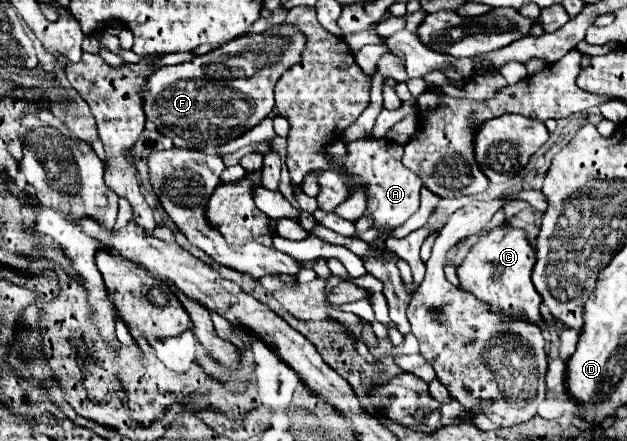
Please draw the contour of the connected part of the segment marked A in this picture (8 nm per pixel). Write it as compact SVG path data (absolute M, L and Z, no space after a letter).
M367 137L367 139L357 139L349 143L347 149L349 149L347 157L333 159L333 161L343 165L357 185L365 183L369 187L367 189L369 205L367 205L365 215L373 217L373 227L389 231L405 223L419 209L419 191L423 183L411 169L405 169L405 165L401 163L403 147L387 137L381 137L381 139Z

